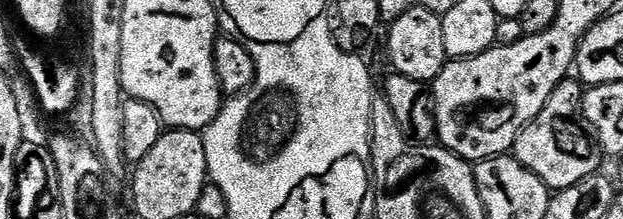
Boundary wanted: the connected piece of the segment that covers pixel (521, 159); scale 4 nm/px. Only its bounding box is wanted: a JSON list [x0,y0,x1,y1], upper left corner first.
[511,78,602,190]

